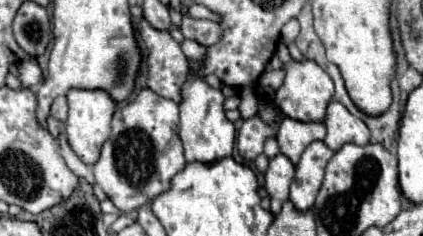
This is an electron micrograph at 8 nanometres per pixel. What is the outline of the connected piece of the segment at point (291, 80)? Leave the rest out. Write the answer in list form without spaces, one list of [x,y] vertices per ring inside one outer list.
[[[284,43],[278,45],[276,55],[282,61],[282,69],[286,73],[282,87],[276,91],[276,105],[278,109],[292,119],[298,121],[322,121],[324,113],[326,113],[326,105],[334,95],[334,83],[332,79],[326,75],[326,71],[322,71],[322,67],[318,67],[318,63],[314,63],[312,59],[300,59],[296,61],[294,57],[290,57],[288,49]]]

